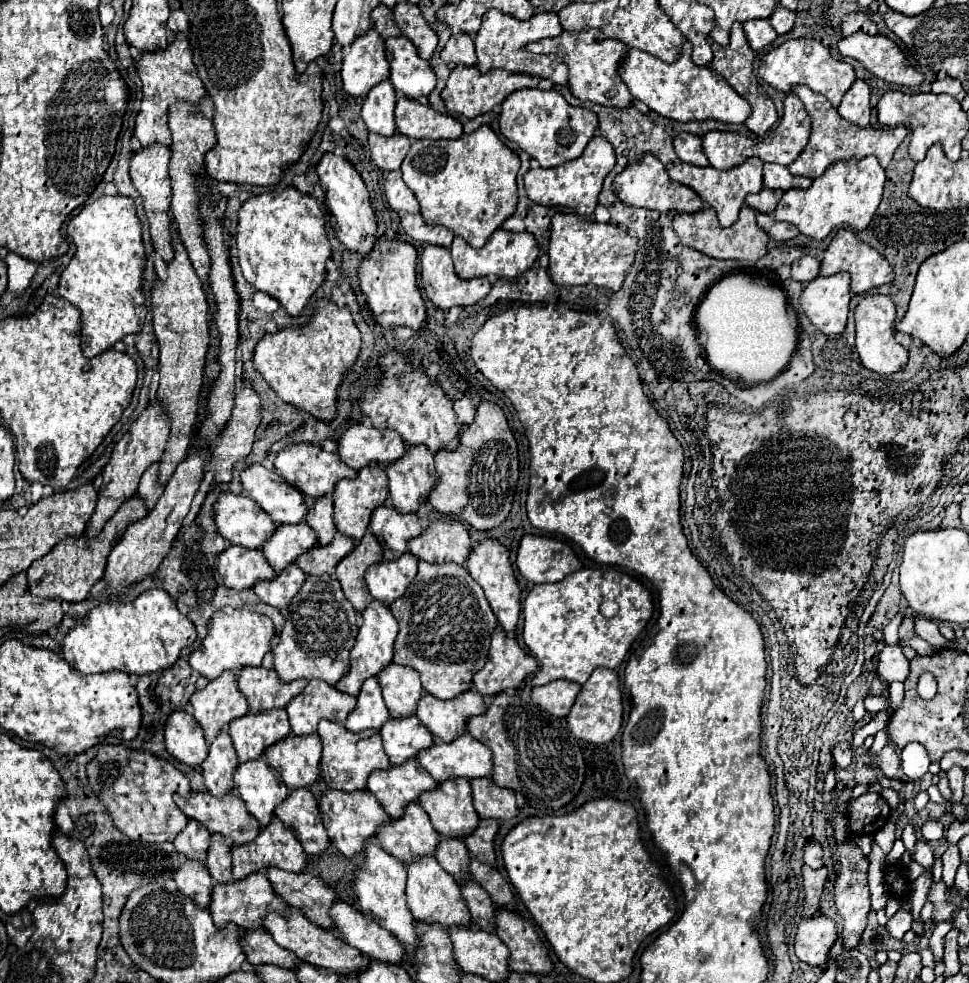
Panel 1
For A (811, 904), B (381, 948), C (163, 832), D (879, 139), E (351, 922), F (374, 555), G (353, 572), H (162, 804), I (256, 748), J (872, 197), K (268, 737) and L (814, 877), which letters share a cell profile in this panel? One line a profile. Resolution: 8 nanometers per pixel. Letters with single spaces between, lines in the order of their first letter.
A L
B E
C H
D
F G
I K
J

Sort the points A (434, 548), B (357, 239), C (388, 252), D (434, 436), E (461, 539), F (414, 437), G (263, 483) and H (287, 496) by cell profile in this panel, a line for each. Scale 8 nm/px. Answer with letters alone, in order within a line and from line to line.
A E
B
C
D F
G H

